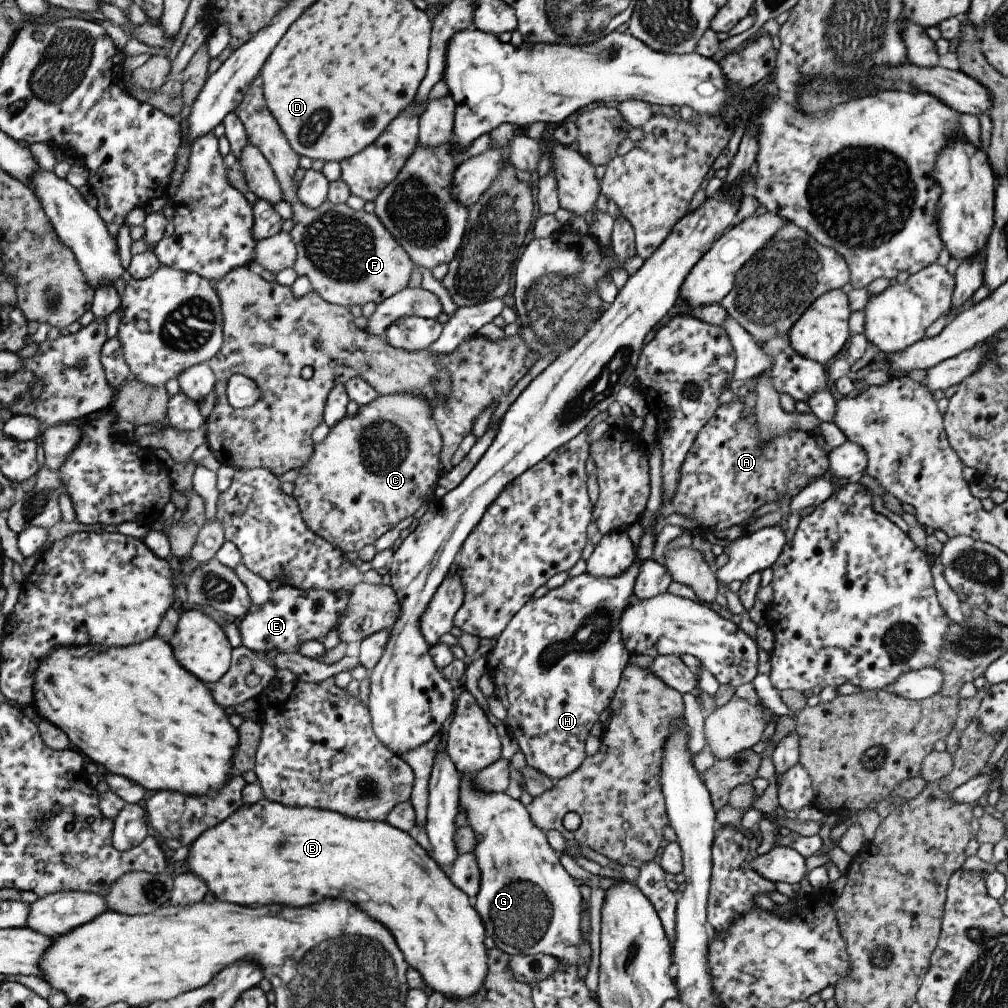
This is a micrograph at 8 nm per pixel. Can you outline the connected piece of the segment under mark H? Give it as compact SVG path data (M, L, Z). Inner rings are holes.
M644 527L644 530L636 550L637 560L626 572L612 579L586 572L570 577L564 585L551 589L541 598L530 599L508 623L488 654L489 672L496 686L494 696L507 708L505 723L510 726L510 734L518 741L527 766L551 779L568 776L582 764L586 758L586 738L601 712L608 711L622 673L629 665L631 654L624 646L619 622L620 615L634 596L635 578L641 562L653 558L656 535L653 527Z

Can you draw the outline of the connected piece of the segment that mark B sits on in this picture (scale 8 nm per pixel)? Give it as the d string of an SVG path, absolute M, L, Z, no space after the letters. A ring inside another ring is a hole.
M264 796L254 805L245 804L228 818L219 822L216 826L204 831L192 844L189 855L186 858L188 871L197 874L216 894L218 900L228 900L242 906L266 906L266 904L282 904L282 906L312 906L316 902L322 902L324 898L338 898L348 900L356 906L360 906L368 916L382 922L394 936L404 958L410 967L415 968L422 975L424 982L433 991L444 993L446 999L462 1000L476 994L483 986L488 972L488 951L484 947L486 931L484 923L478 911L470 904L470 898L463 893L451 881L449 872L444 870L414 839L413 833L407 833L399 828L393 827L386 821L369 821L349 817L336 811L312 807L291 807L282 803L269 801Z

